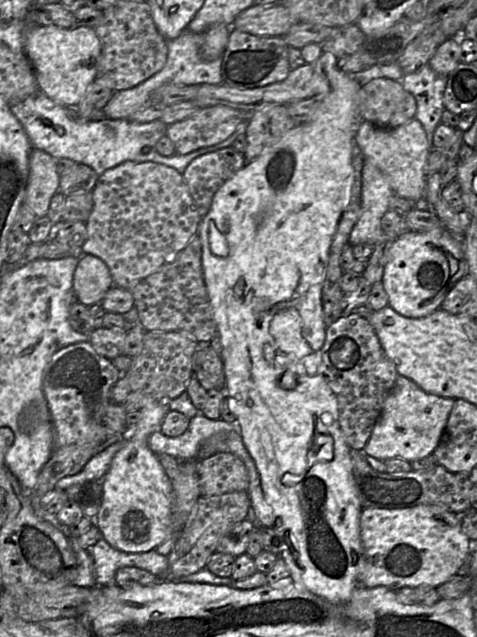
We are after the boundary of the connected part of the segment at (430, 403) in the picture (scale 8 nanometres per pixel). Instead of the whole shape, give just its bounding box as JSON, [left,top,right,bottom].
[363,375,455,462]

